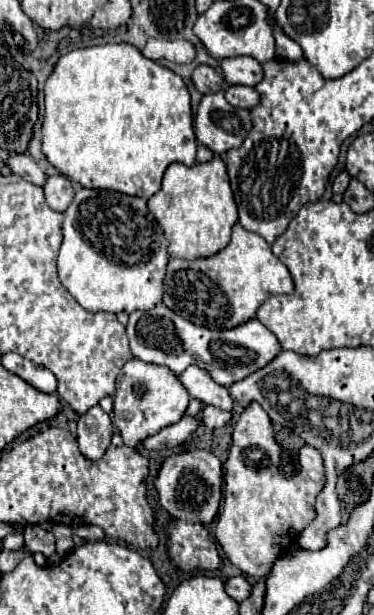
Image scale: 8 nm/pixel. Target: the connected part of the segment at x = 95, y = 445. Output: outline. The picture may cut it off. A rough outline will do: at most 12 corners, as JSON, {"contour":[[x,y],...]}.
{"contour":[[94,405],[78,419],[78,449],[98,461],[112,439],[110,415]]}

